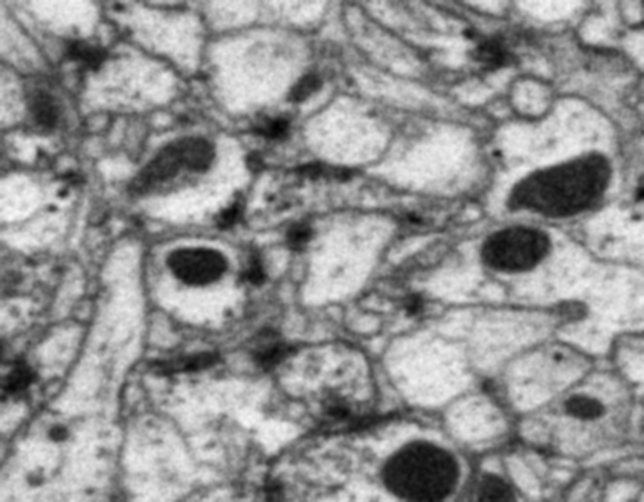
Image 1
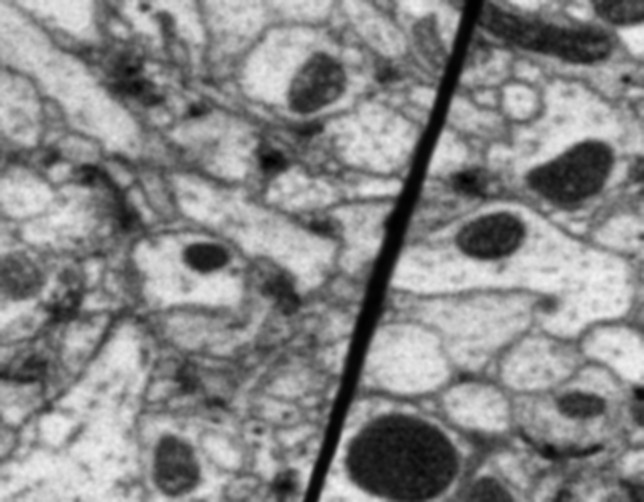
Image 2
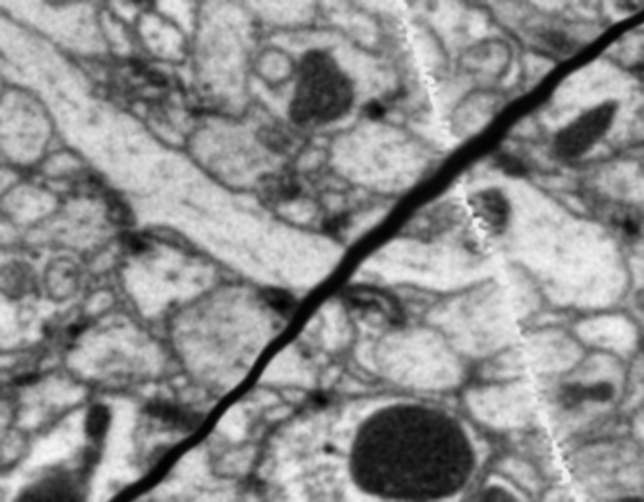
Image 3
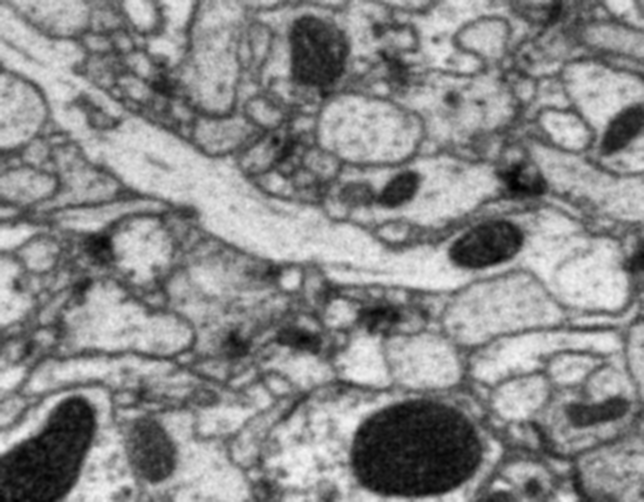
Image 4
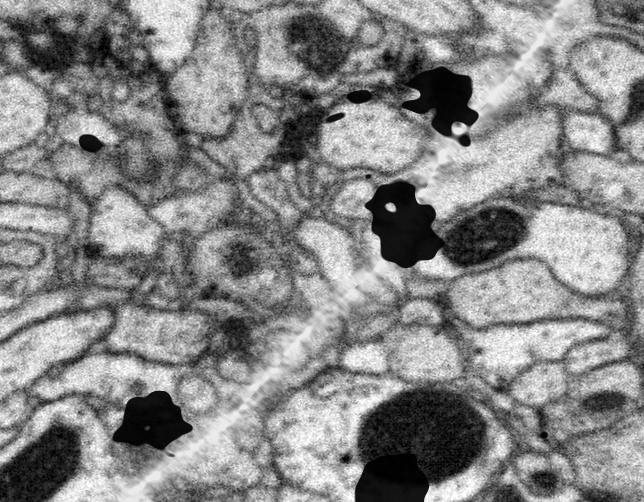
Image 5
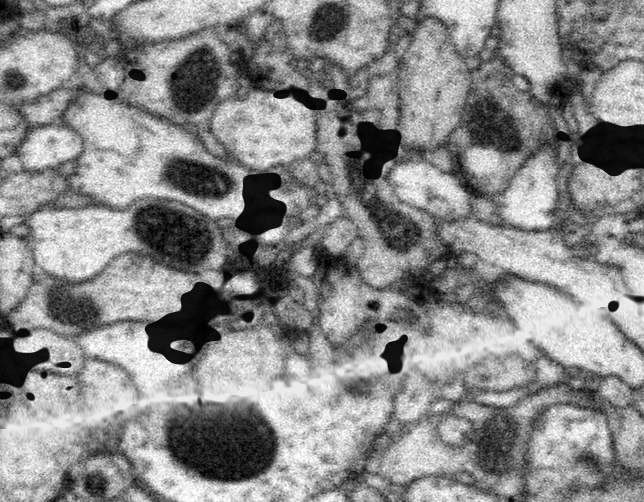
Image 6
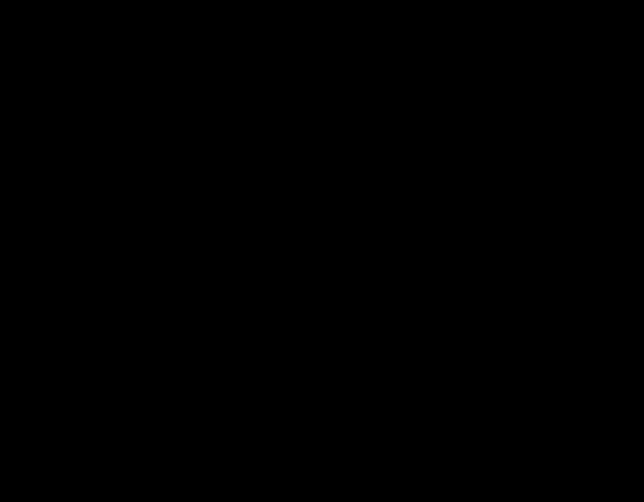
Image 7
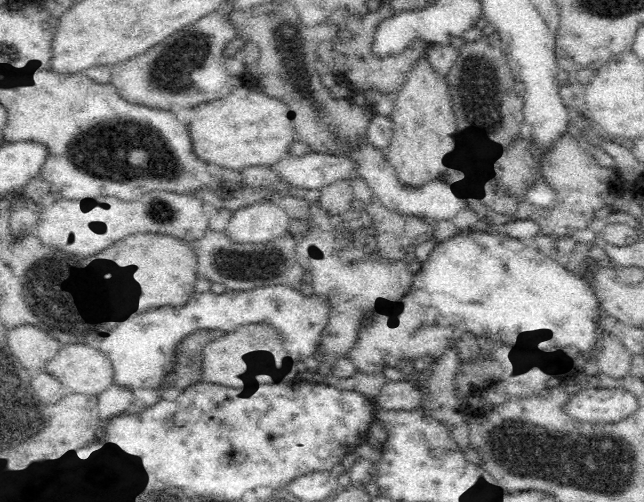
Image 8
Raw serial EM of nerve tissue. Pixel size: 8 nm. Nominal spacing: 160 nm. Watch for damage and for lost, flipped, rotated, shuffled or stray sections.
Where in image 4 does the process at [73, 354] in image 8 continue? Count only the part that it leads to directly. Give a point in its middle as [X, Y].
[516, 401]

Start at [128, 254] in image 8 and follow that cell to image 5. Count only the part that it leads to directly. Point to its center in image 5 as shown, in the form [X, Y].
[519, 293]

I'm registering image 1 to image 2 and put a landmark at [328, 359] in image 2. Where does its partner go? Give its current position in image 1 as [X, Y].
[307, 352]

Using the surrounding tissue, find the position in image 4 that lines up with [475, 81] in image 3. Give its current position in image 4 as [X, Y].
[463, 71]

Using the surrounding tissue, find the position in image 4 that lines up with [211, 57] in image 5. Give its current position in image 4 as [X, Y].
[217, 51]

